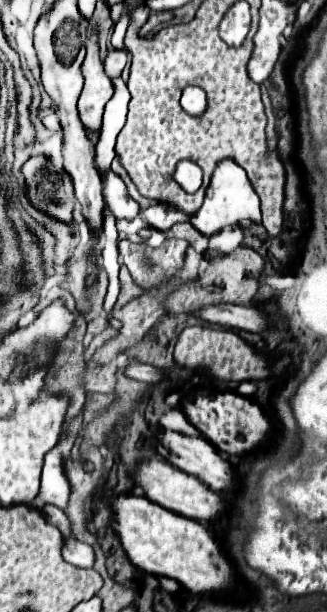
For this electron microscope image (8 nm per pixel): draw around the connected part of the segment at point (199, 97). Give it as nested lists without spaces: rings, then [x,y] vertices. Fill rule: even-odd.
[[[186,87],[182,93],[182,101],[180,101],[182,109],[186,113],[198,113],[202,115],[202,111],[207,108],[207,99],[205,91],[200,87]]]

